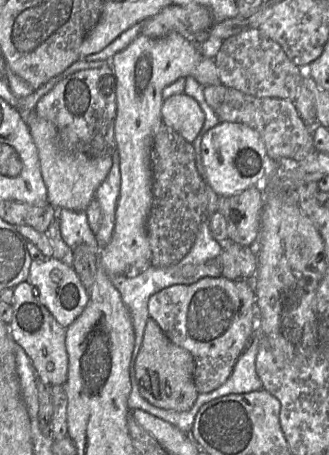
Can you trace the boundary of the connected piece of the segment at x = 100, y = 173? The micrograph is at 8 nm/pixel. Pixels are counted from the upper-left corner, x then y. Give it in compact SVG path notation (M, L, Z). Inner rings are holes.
M35 110L25 115L25 122L37 148L41 174L47 188L48 202L56 209L85 211L95 198L97 188L107 177L112 167L112 157L91 157L84 153L64 150L59 144L56 126L39 117Z

